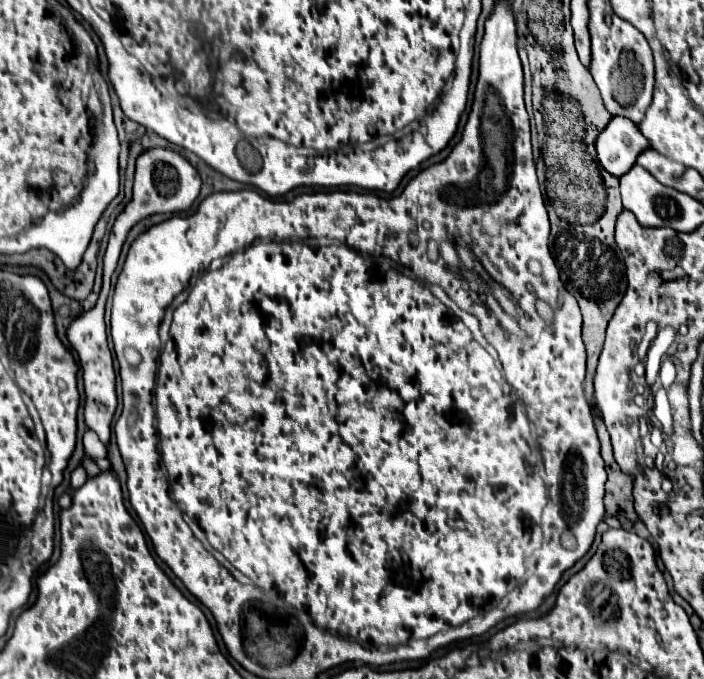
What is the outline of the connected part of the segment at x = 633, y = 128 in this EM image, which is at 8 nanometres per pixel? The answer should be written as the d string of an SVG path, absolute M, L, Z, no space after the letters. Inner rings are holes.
M614 116L596 140L598 162L614 176L626 174L636 162L640 150L648 150L650 142L642 136L638 124L624 116Z

